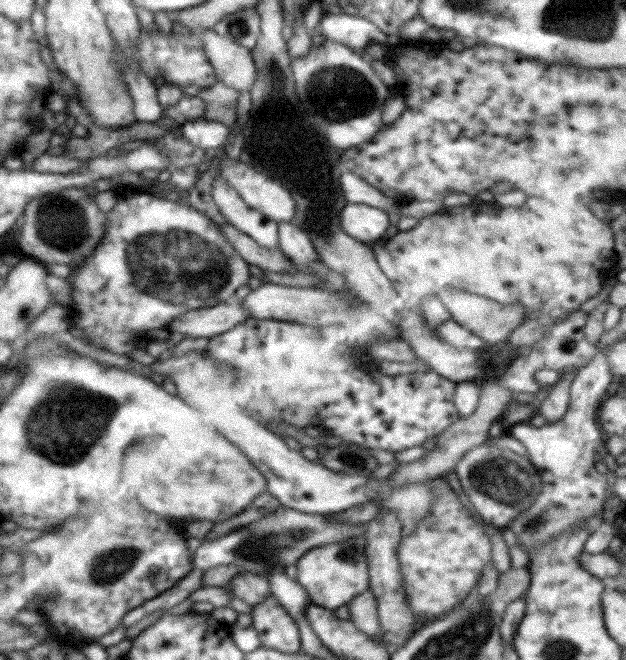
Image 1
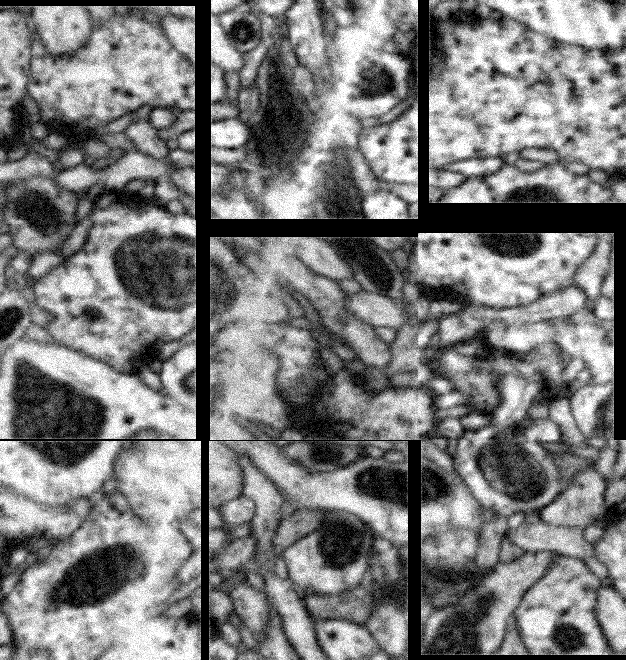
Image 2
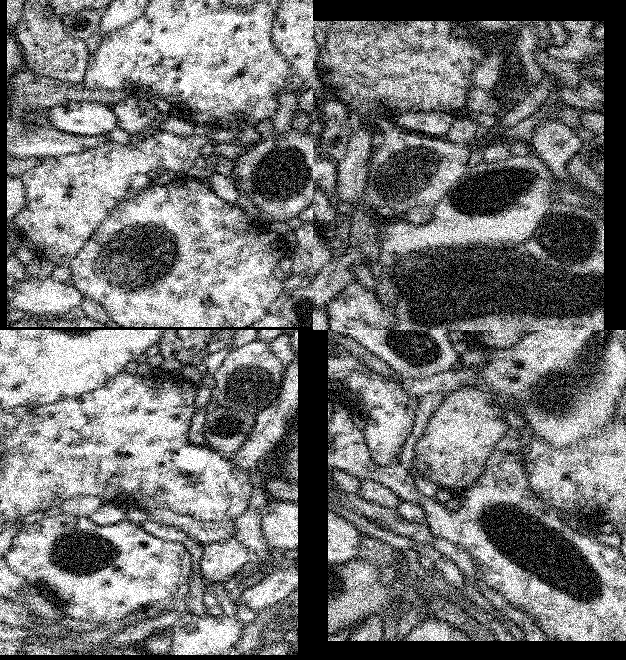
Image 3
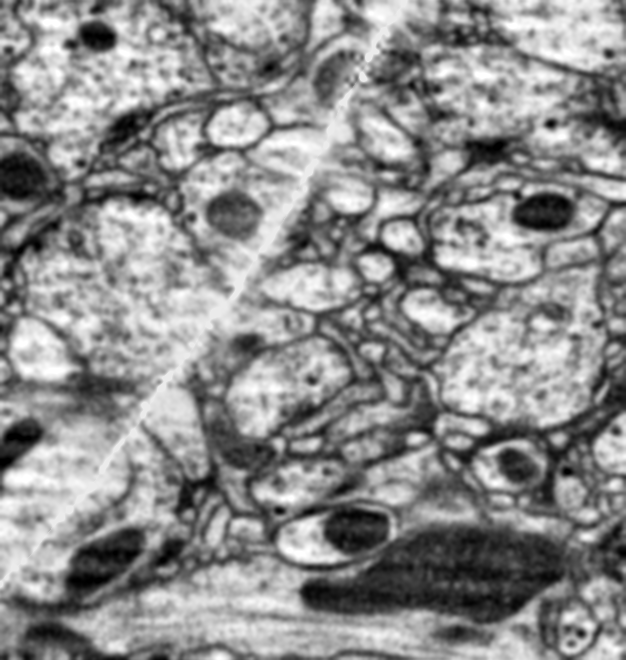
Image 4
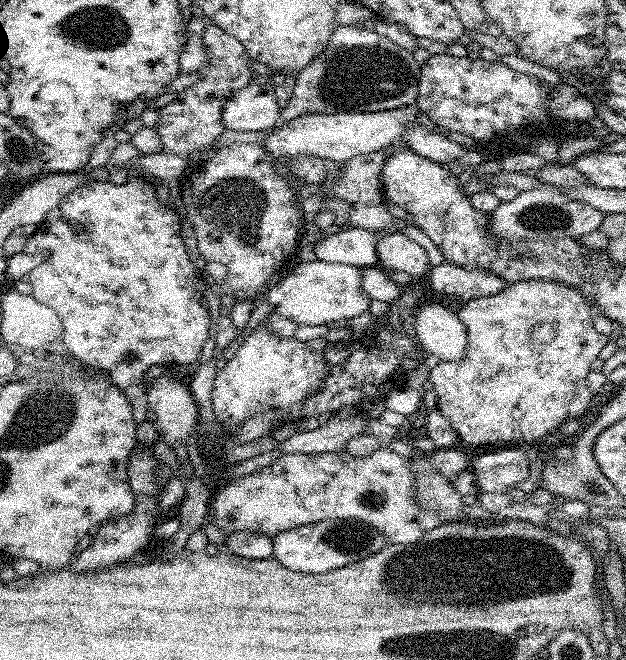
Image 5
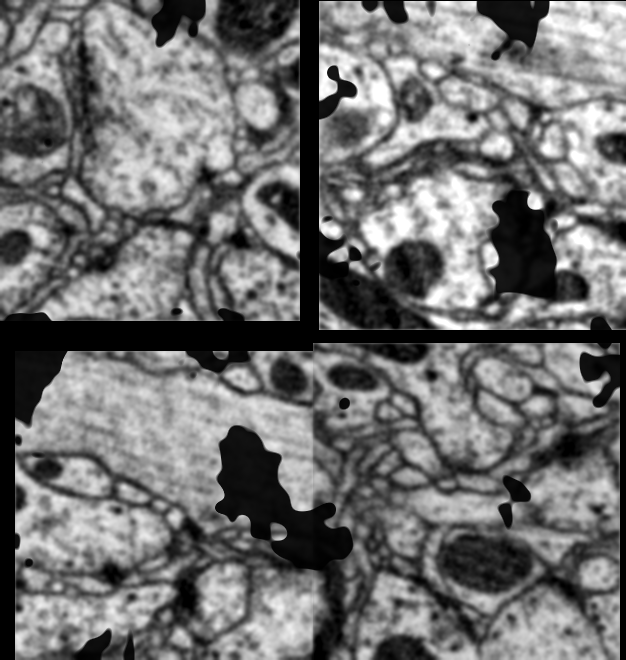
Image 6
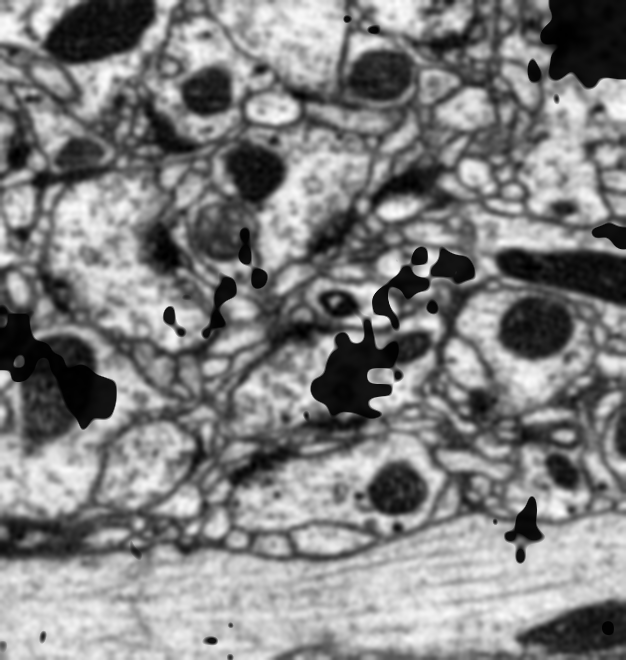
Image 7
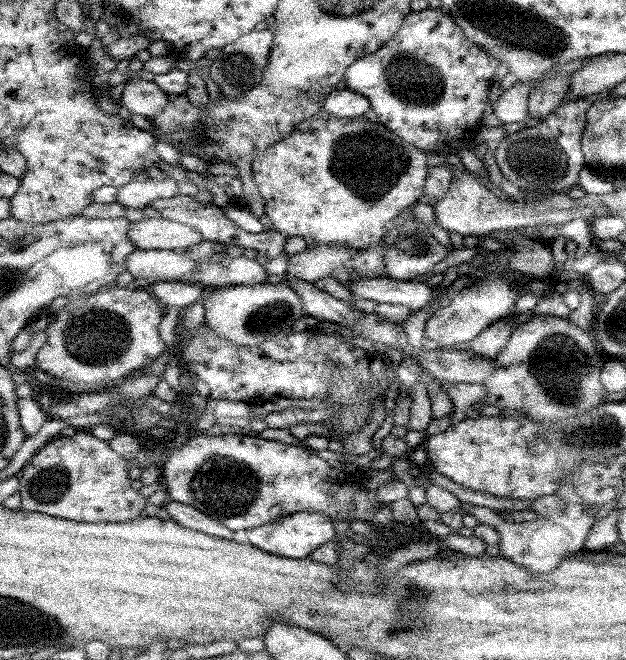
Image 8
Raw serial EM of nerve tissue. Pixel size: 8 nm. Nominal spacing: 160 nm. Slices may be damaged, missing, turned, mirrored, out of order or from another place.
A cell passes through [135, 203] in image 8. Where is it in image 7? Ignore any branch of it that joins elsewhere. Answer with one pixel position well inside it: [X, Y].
[474, 173]

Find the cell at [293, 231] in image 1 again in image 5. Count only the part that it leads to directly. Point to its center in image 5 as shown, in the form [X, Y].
[374, 284]

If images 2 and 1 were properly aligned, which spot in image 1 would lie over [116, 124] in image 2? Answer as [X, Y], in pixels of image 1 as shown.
[126, 115]

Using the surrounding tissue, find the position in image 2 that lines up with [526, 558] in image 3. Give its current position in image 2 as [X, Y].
[102, 588]

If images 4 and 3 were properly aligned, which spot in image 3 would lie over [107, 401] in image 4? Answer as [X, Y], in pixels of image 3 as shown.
[527, 371]

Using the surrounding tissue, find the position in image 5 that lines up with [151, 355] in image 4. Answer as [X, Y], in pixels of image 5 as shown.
[156, 343]

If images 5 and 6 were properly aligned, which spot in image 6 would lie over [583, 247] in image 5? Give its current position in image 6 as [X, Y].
[349, 322]

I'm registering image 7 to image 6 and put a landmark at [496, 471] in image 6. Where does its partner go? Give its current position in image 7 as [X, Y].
[388, 169]

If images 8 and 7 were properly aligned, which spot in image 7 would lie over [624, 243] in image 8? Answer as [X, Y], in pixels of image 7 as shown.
[1, 243]

